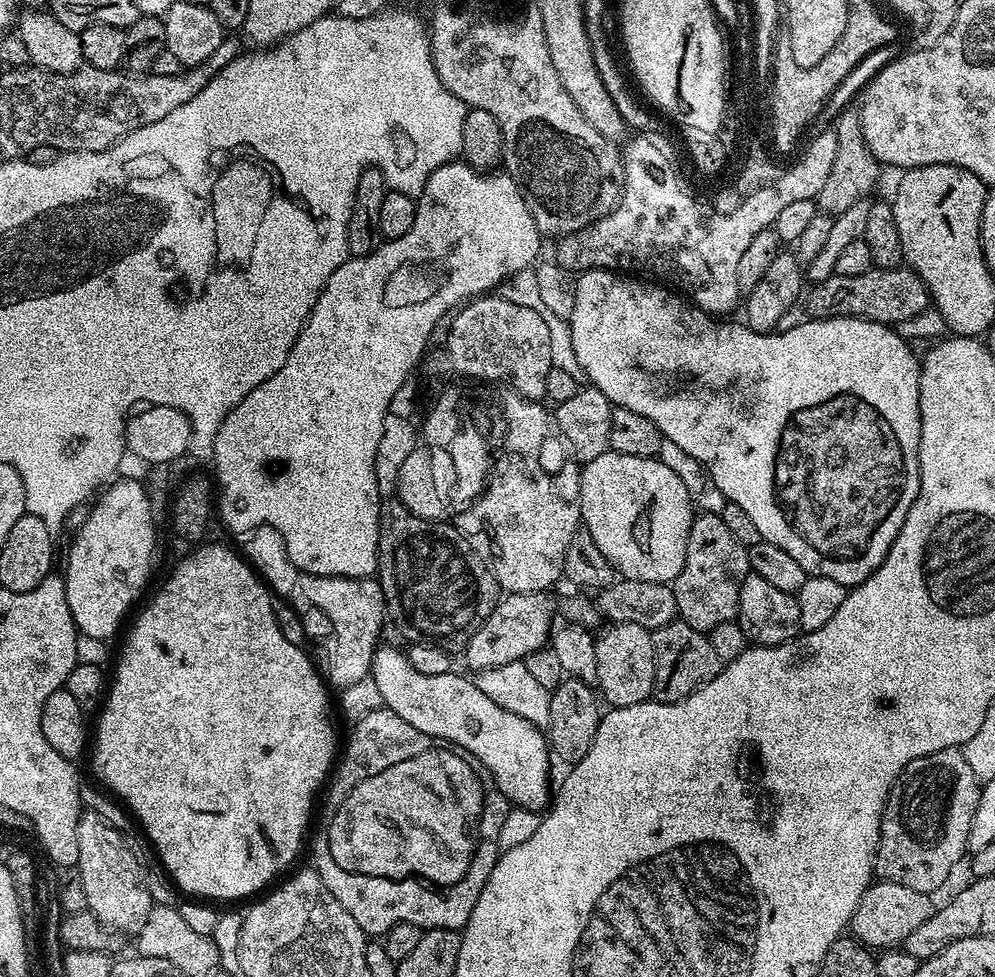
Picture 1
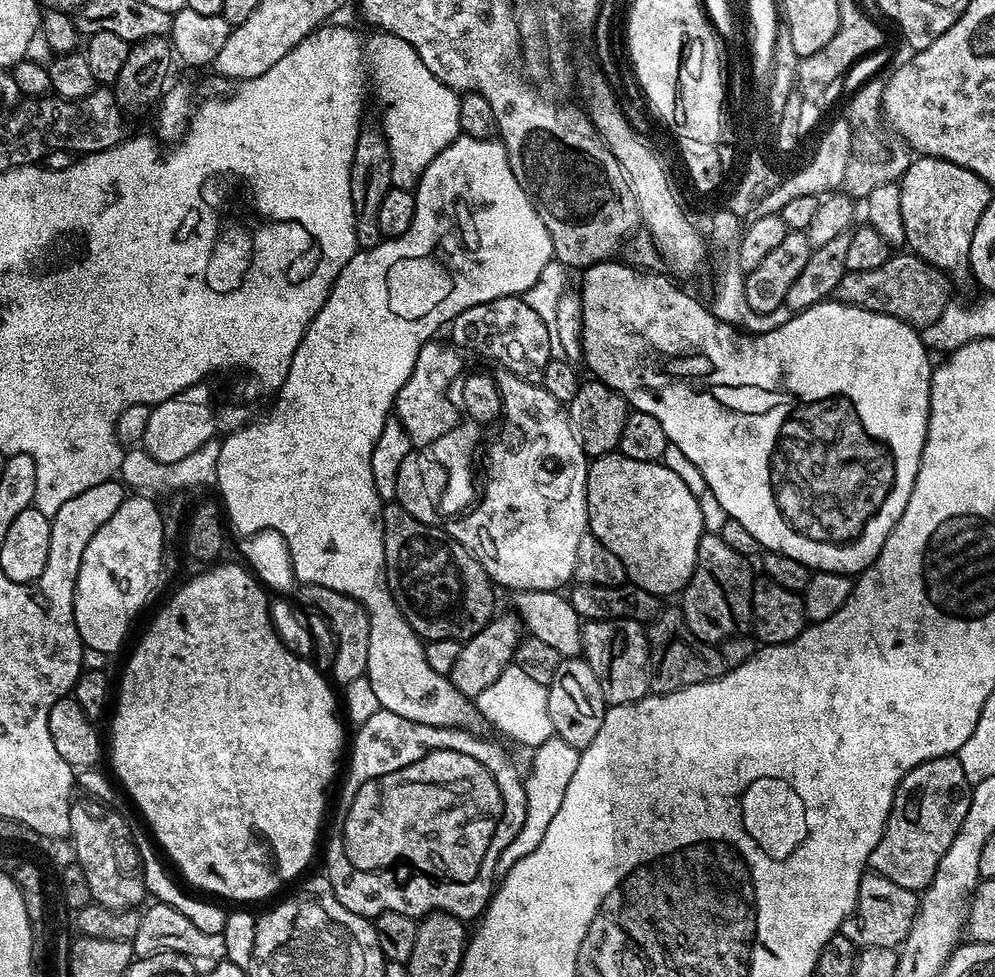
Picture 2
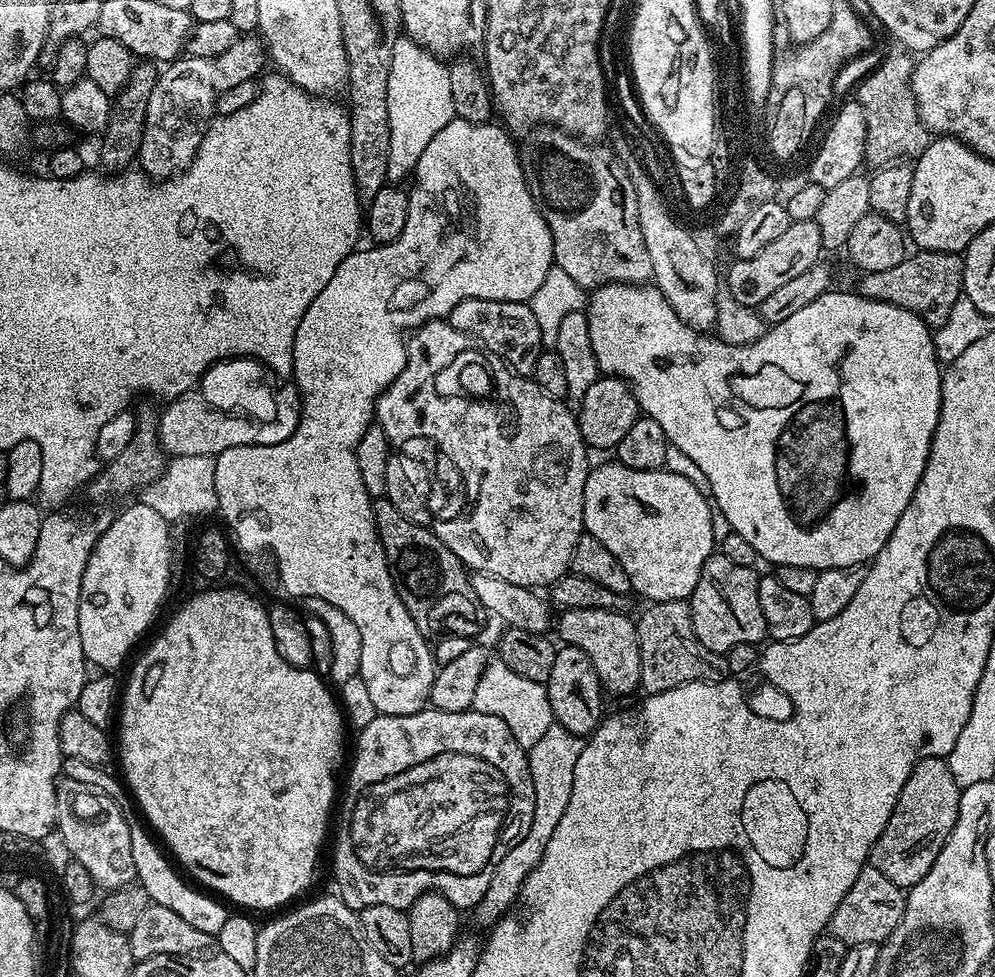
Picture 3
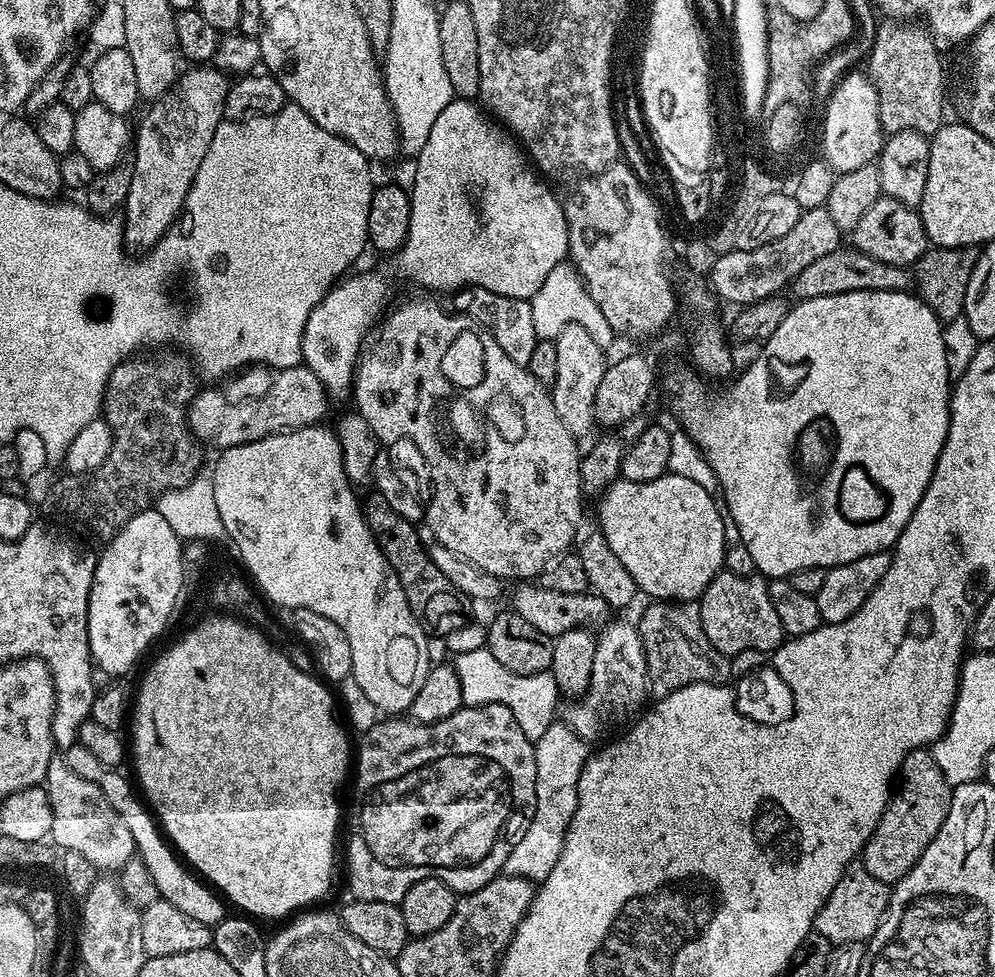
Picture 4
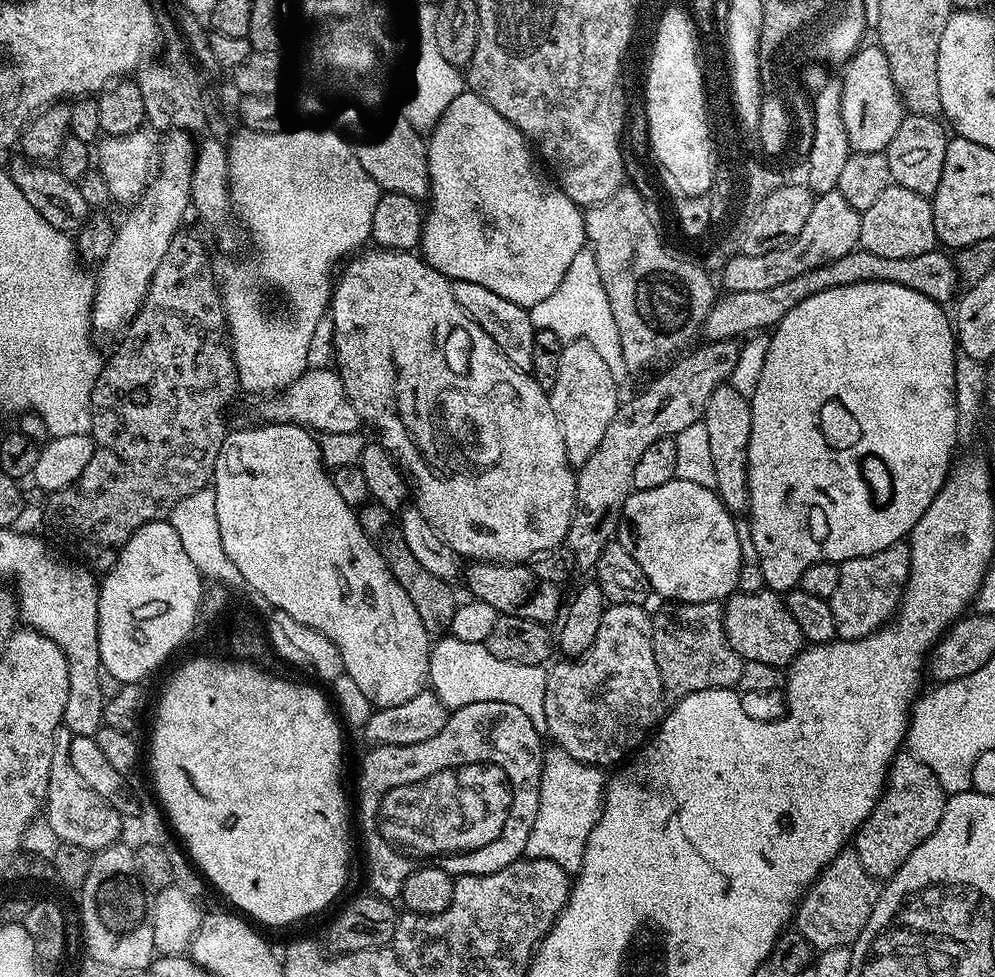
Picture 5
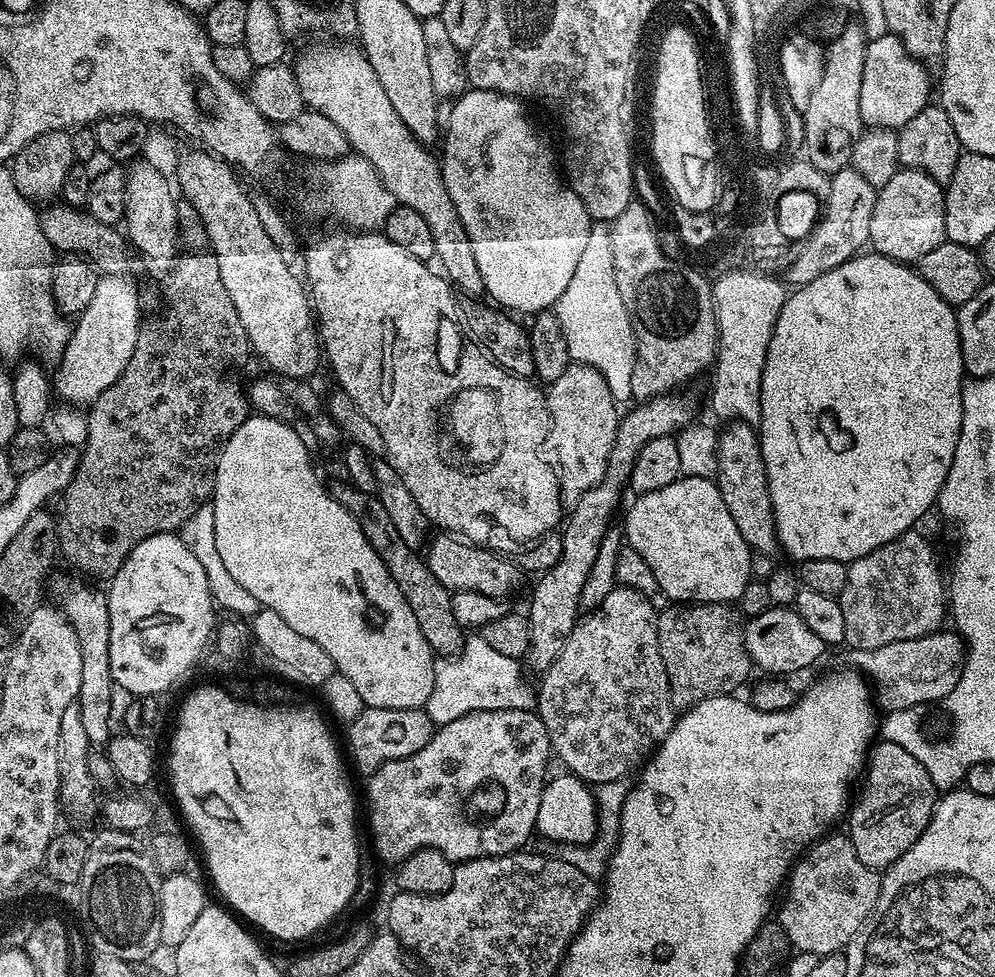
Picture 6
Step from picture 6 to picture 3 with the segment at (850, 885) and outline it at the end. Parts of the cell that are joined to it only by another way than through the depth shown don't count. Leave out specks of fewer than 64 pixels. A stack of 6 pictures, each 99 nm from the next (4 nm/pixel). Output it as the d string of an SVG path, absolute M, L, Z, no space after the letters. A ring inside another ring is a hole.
M871 866L861 868L858 878L854 878L854 886L846 890L846 898L838 902L838 910L834 910L830 925L831 935L836 936L845 946L853 944L884 943L884 939L900 924L904 913L905 889L894 886L882 870Z

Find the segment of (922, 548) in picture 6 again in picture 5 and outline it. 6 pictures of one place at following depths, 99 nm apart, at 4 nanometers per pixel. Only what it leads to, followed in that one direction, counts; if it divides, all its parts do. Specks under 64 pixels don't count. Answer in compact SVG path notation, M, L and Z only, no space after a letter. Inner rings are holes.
M907 543L886 546L878 554L866 554L862 558L850 558L840 565L838 586L827 601L834 614L836 634L842 640L866 638L883 628L893 619L900 607L900 595L910 574L910 550Z

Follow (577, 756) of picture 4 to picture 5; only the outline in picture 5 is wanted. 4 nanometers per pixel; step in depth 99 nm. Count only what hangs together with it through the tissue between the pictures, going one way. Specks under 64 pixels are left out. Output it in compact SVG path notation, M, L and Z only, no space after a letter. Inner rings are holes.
M560 748L545 751L539 782L538 812L526 838L524 856L530 860L554 861L569 874L580 871L586 842L600 820L607 775L601 767L578 762Z

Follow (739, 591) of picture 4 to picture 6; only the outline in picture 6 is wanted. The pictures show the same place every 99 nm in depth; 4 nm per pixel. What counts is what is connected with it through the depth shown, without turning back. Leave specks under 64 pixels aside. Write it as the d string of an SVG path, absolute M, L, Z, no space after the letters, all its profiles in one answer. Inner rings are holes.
M773 606L751 617L744 624L744 641L753 665L766 672L764 674L775 674L780 678L787 677L787 672L800 672L810 667L826 652L822 638L813 634L810 626L806 626L806 622L802 622L802 618L798 618L798 614L788 606Z

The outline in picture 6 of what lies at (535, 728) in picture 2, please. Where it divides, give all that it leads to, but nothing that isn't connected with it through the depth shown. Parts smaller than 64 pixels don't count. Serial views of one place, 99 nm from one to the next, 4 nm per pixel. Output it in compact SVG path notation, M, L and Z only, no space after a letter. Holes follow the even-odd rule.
M478 634L469 635L458 655L436 660L434 690L430 690L426 705L428 716L433 725L439 726L478 710L531 709L536 702L536 692L533 685L532 688L528 685L523 671L520 660L498 654L498 650L493 650Z

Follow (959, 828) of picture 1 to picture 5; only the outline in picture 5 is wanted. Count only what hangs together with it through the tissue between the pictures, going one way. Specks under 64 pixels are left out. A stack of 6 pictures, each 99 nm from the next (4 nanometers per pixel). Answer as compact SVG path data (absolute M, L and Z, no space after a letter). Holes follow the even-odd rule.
M907 750L896 755L888 769L884 791L870 818L866 818L854 837L854 851L864 869L874 878L891 878L914 849L934 834L944 813L945 799L946 793L938 786L938 778L934 778L934 770L930 770L926 762L918 762Z

